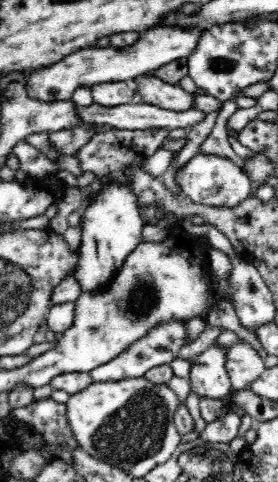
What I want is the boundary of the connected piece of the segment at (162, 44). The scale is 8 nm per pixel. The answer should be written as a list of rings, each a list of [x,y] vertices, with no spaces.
[[[153,26],[147,31],[141,32],[140,39],[131,46],[125,48],[90,46],[81,51],[71,53],[69,57],[63,57],[59,63],[35,68],[35,71],[25,76],[26,91],[31,99],[54,102],[63,101],[72,97],[75,90],[91,88],[93,85],[106,82],[135,81],[137,77],[153,73],[162,65],[171,63],[181,57],[189,57],[203,32],[195,28],[181,28],[181,26]]]

